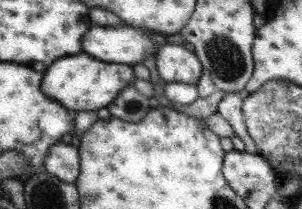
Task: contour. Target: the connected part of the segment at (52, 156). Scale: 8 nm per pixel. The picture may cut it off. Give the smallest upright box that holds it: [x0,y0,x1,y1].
[45,142,80,184]

